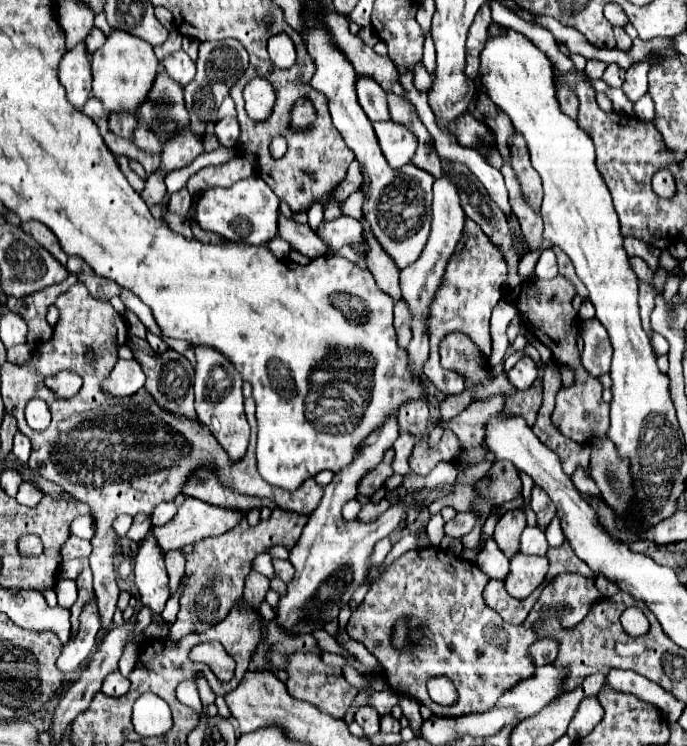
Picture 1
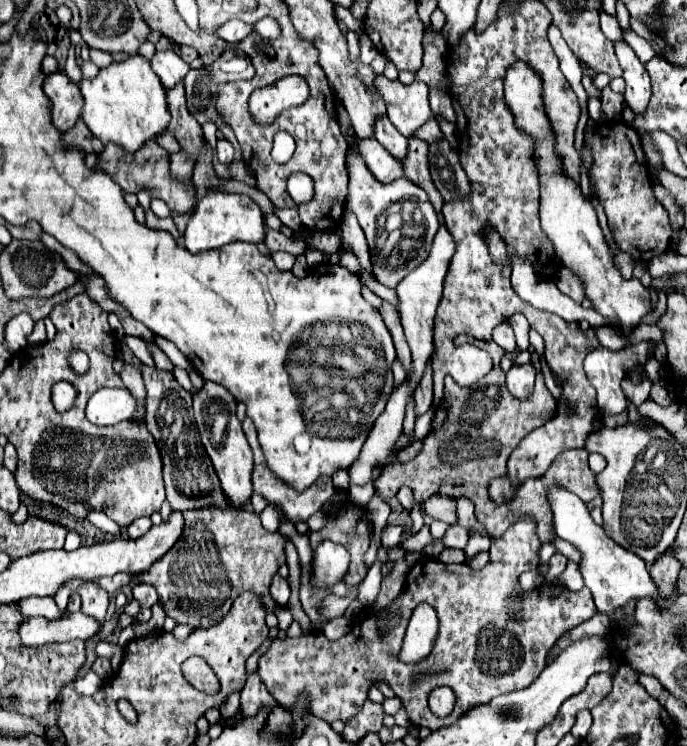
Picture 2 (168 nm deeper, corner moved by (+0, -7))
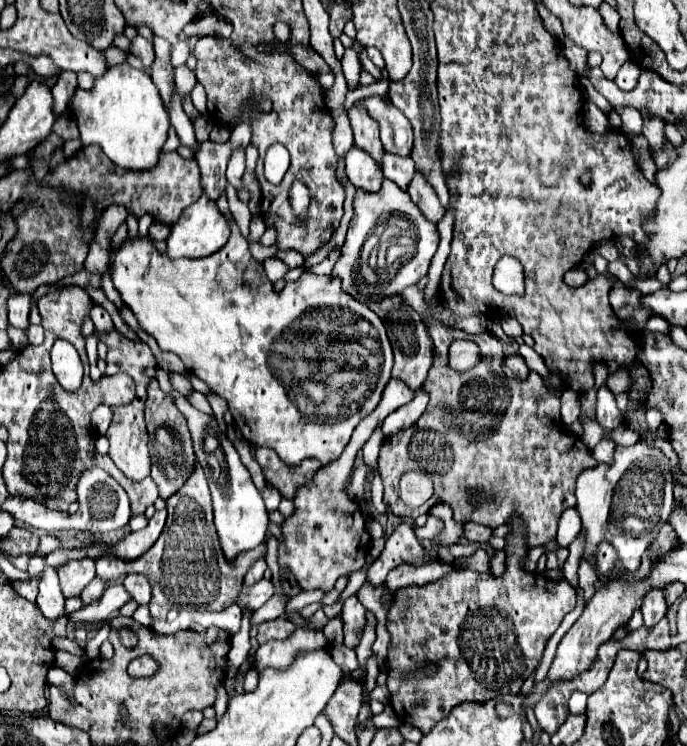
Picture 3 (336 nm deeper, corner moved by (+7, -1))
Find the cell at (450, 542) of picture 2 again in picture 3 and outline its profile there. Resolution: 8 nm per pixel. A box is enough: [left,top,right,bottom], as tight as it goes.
[464,522,492,542]

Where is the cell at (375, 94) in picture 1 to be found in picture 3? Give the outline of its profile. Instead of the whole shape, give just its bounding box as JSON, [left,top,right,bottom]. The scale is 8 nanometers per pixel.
[382,152,416,192]

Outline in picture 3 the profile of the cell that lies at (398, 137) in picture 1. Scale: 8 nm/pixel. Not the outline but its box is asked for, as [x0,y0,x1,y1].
[346,146,384,192]

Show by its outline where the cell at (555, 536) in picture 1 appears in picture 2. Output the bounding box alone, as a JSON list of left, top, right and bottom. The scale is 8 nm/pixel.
[561,560,585,590]

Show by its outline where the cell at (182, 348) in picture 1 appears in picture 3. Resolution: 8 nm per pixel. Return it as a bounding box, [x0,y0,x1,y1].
[206,394,229,432]

